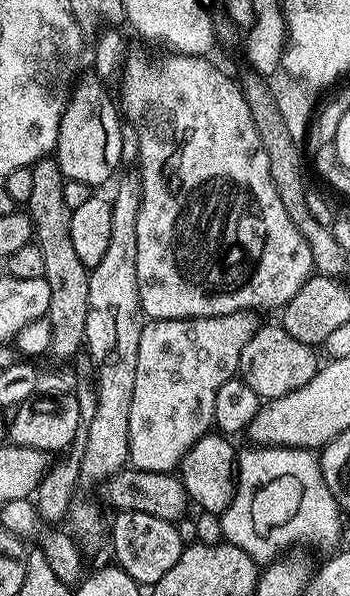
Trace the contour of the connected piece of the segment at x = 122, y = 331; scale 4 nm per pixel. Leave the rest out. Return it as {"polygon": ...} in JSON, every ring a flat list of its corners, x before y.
{"polygon":[[133,173,127,176,120,189,111,197,111,241,107,241,107,253,103,261,89,272,89,304,87,305,87,329,84,346,97,368,96,390,98,408,92,418,87,436,87,449,84,450,80,482,101,483,113,478,120,471,126,470,130,462,129,453,129,418,135,393,135,365,139,361,139,337,143,326,143,312,139,297,137,280,137,258,139,257,139,237,135,237,135,225,139,219,141,204,141,176]]}

